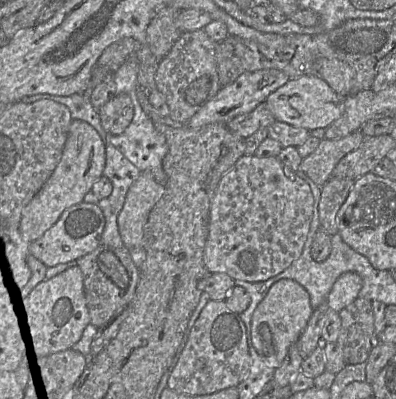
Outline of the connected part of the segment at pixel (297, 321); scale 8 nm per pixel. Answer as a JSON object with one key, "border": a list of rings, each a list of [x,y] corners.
{"border":[[[282,278],[271,285],[255,308],[251,320],[253,346],[268,366],[276,369],[283,363],[290,346],[299,340],[312,313],[309,293],[298,282]]]}

